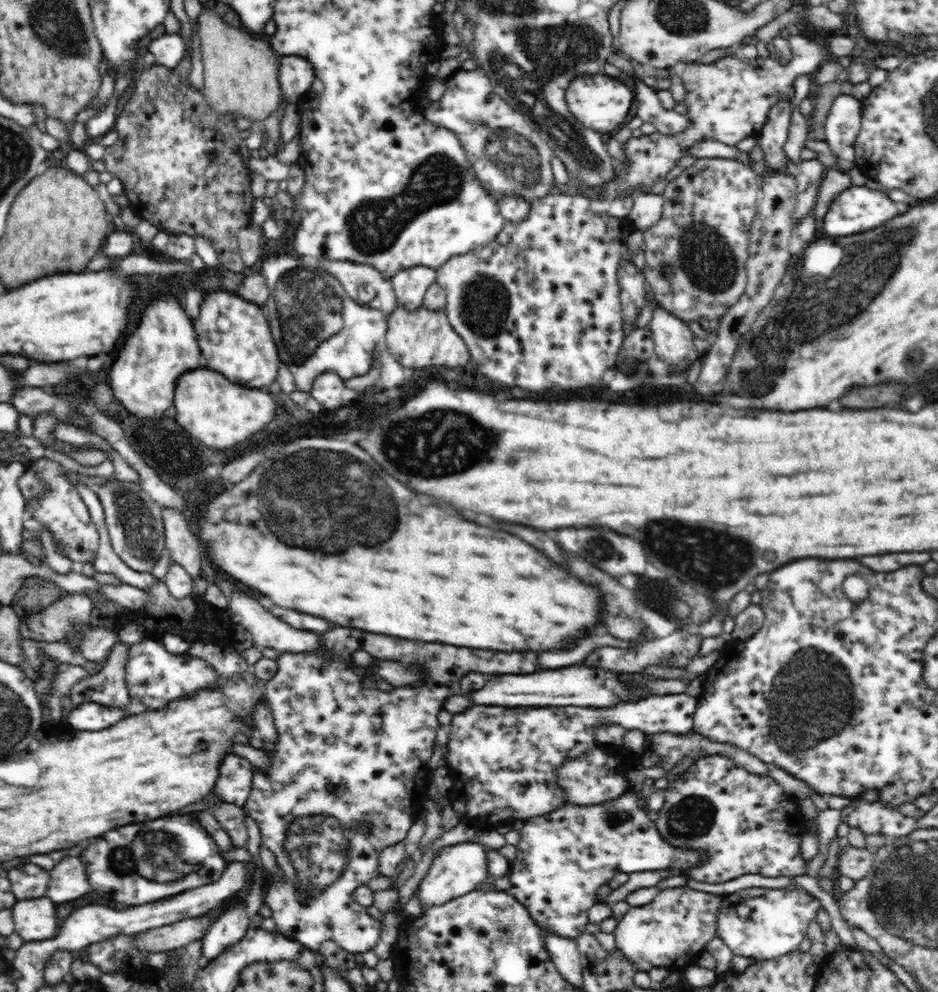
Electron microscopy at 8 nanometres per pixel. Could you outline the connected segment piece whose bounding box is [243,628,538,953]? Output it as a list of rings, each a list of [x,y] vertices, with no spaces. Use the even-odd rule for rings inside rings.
[[[334,628],[324,634],[320,632],[320,639],[332,653],[330,658],[324,654],[317,656],[311,652],[300,652],[294,654],[290,652],[280,652],[276,659],[277,671],[274,676],[264,685],[264,700],[272,709],[272,718],[274,719],[274,727],[276,727],[276,744],[272,748],[275,749],[275,757],[271,760],[272,766],[268,774],[264,775],[260,772],[253,772],[252,788],[248,800],[244,804],[245,814],[250,816],[258,824],[261,834],[261,843],[274,854],[276,862],[283,870],[283,876],[286,881],[279,881],[277,878],[270,876],[270,886],[263,890],[265,894],[264,904],[272,910],[272,918],[276,923],[277,930],[286,937],[300,942],[304,946],[312,949],[314,952],[320,952],[323,942],[326,940],[334,941],[340,948],[352,953],[363,953],[372,950],[378,940],[380,940],[380,932],[382,932],[382,923],[376,918],[368,914],[367,908],[358,904],[353,898],[353,892],[359,886],[364,885],[372,878],[379,876],[379,856],[386,846],[398,844],[406,838],[412,822],[416,820],[418,814],[424,811],[423,804],[430,798],[429,785],[432,770],[428,767],[428,762],[434,754],[434,742],[436,742],[436,730],[438,730],[438,714],[444,709],[446,698],[452,694],[461,694],[460,682],[462,676],[466,676],[468,672],[486,672],[486,674],[532,674],[536,672],[536,652],[510,652],[510,654],[502,654],[502,652],[494,652],[494,650],[466,650],[466,648],[454,648],[454,646],[442,646],[442,644],[426,644],[426,642],[406,642],[400,638],[390,638],[390,636],[380,636],[380,634],[368,634],[362,630],[348,630],[348,628]],[[356,650],[364,650],[372,655],[374,659],[398,660],[406,662],[406,664],[418,664],[422,667],[422,671],[426,673],[426,682],[420,686],[393,686],[391,693],[380,691],[379,689],[366,689],[362,683],[363,678],[358,676],[349,666],[351,654]],[[360,823],[368,823],[368,834],[362,834],[359,830]]]

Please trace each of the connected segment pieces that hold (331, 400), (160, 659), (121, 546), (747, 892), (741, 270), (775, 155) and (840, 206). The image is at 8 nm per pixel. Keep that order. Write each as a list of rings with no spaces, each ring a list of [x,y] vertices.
[[[324,372],[312,382],[311,395],[322,410],[336,410],[358,398],[358,394],[352,394],[352,390],[348,390],[344,384],[345,381],[335,372]]]
[[[146,637],[129,646],[126,669],[126,686],[132,700],[142,702],[156,710],[166,707],[169,702],[193,695],[200,689],[208,689],[221,681],[212,666],[202,658],[188,653],[172,654],[166,650],[158,637]]]
[[[117,475],[110,477],[108,482],[97,482],[94,487],[95,494],[101,501],[104,510],[105,522],[111,539],[113,552],[136,572],[149,572],[154,564],[158,562],[161,555],[166,552],[164,539],[164,525],[162,509],[150,496],[134,482],[122,482]]]
[[[803,888],[742,889],[723,896],[721,911],[717,916],[716,937],[722,939],[733,954],[751,960],[768,961],[780,958],[799,948],[820,907],[820,901]]]
[[[700,158],[694,163],[685,168],[679,176],[670,180],[666,186],[663,197],[663,211],[660,220],[650,228],[642,229],[643,239],[645,242],[645,260],[643,268],[643,276],[652,288],[653,298],[656,300],[658,307],[666,309],[676,318],[680,318],[685,322],[698,320],[699,318],[707,318],[714,323],[718,318],[722,318],[725,314],[725,309],[732,306],[746,291],[747,270],[746,259],[749,257],[750,244],[750,228],[757,213],[758,201],[760,200],[761,192],[761,175],[758,176],[751,166],[746,166],[737,160],[729,158]]]
[[[791,99],[776,101],[758,134],[758,146],[764,153],[764,165],[768,171],[786,173],[788,160],[784,146],[788,138],[788,126],[792,118]]]
[[[852,185],[848,190],[844,190],[842,194],[838,194],[834,198],[828,212],[819,222],[825,234],[852,236],[852,234],[858,234],[858,232],[866,232],[866,230],[874,230],[878,226],[884,226],[888,220],[896,218],[898,214],[901,214],[900,210],[885,192],[878,191],[876,187],[872,190],[865,186]]]

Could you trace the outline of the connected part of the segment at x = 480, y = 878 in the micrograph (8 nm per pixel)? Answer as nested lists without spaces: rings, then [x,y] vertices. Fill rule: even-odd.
[[[467,841],[444,847],[438,852],[428,873],[417,887],[420,906],[440,906],[452,898],[468,894],[472,889],[490,882],[487,850],[485,845]]]

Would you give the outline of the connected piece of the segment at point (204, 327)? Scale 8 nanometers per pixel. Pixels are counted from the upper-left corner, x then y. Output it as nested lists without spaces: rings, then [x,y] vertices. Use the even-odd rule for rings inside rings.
[[[224,290],[210,292],[204,296],[204,304],[200,306],[200,316],[198,322],[194,322],[194,328],[204,366],[219,372],[234,384],[265,391],[272,388],[278,376],[279,354],[270,325],[258,306]]]

